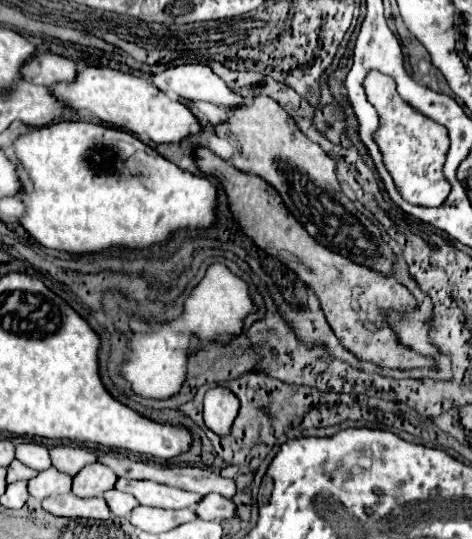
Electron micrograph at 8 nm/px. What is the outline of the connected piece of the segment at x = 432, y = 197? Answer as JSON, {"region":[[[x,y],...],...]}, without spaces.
{"region":[[[370,71],[366,75],[364,91],[366,91],[368,103],[376,107],[378,117],[380,117],[380,125],[374,133],[374,141],[380,145],[384,167],[392,175],[396,189],[412,205],[440,207],[446,201],[448,193],[452,191],[452,185],[448,183],[442,171],[446,153],[450,147],[448,131],[440,123],[412,109],[412,105],[408,105],[398,95],[394,79],[380,71]]]}

